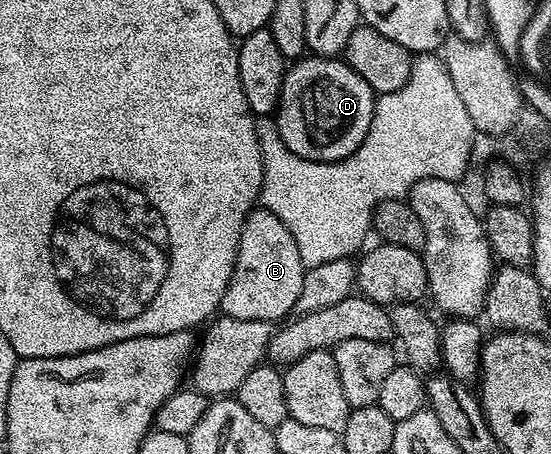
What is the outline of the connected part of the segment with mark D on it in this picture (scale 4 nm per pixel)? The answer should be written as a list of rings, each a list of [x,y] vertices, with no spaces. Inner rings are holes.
[[[304,56],[283,75],[277,125],[285,148],[305,160],[339,162],[347,158],[365,140],[375,111],[374,90],[353,72],[346,61]]]

